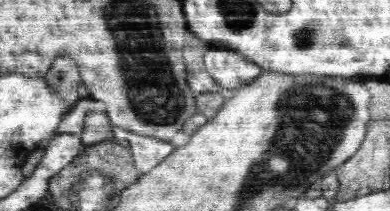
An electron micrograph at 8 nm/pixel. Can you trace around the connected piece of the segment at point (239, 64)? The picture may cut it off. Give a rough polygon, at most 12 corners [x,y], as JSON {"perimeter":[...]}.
{"perimeter":[[208,49],[204,68],[234,90],[263,71],[243,55]]}

